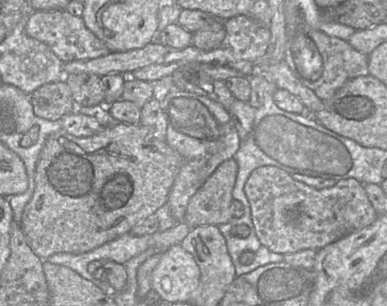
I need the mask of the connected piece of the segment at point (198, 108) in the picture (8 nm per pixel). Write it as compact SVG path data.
M174 89L166 95L161 107L167 120L166 142L181 156L181 167L166 204L176 221L183 222L190 198L221 163L234 158L242 141L229 111L205 96Z

